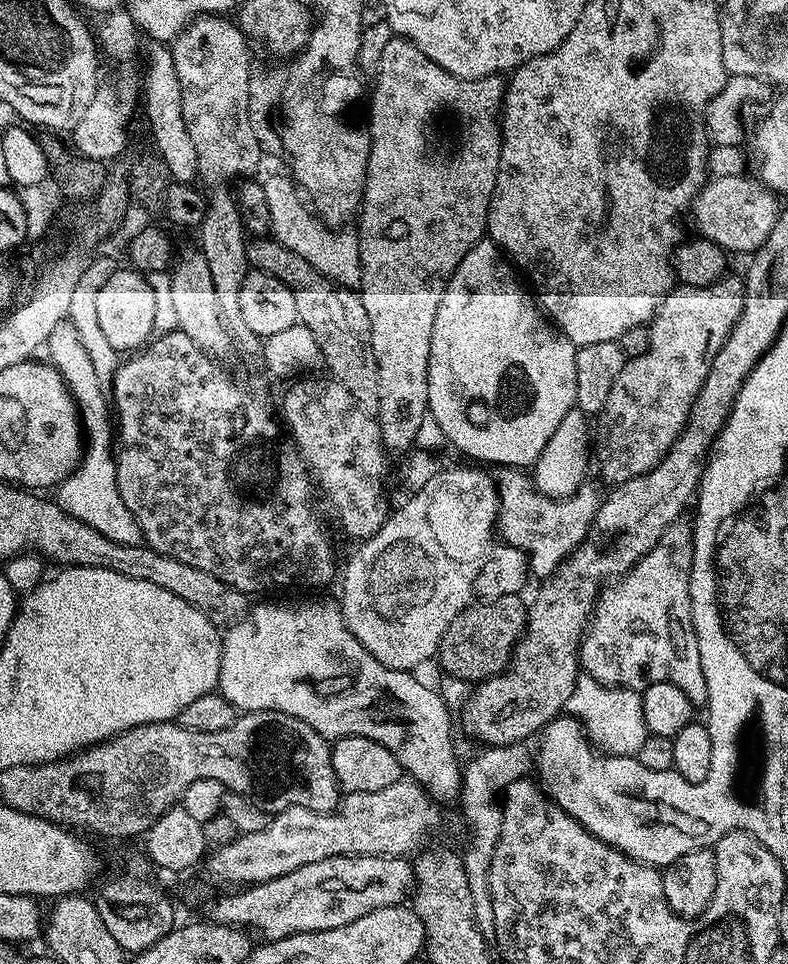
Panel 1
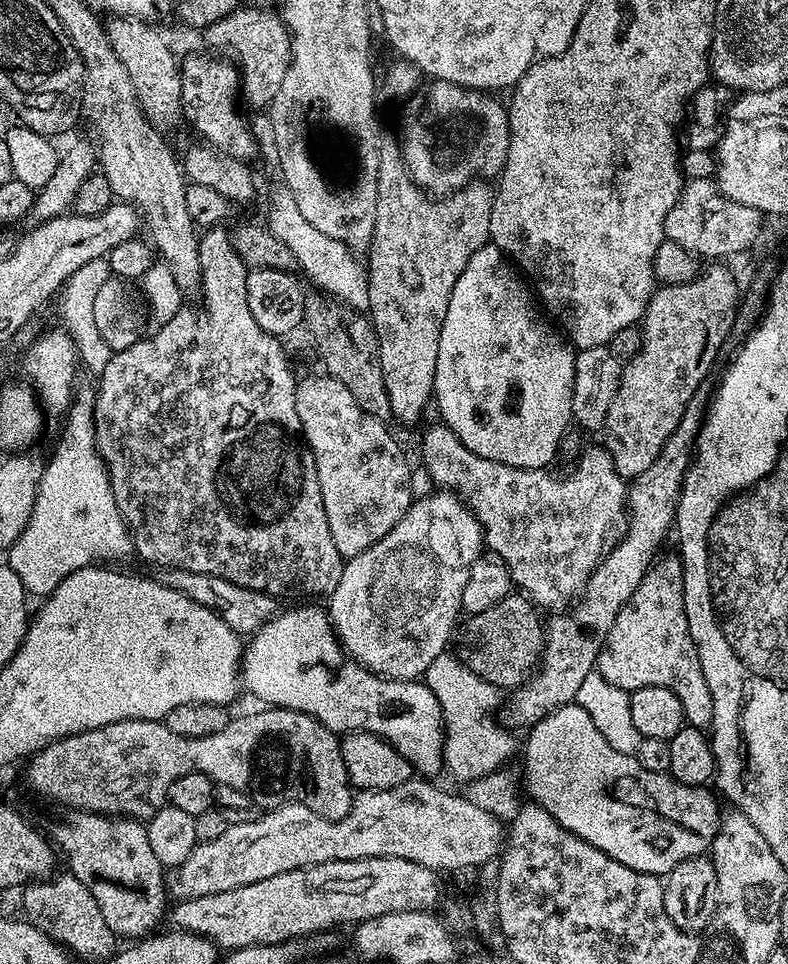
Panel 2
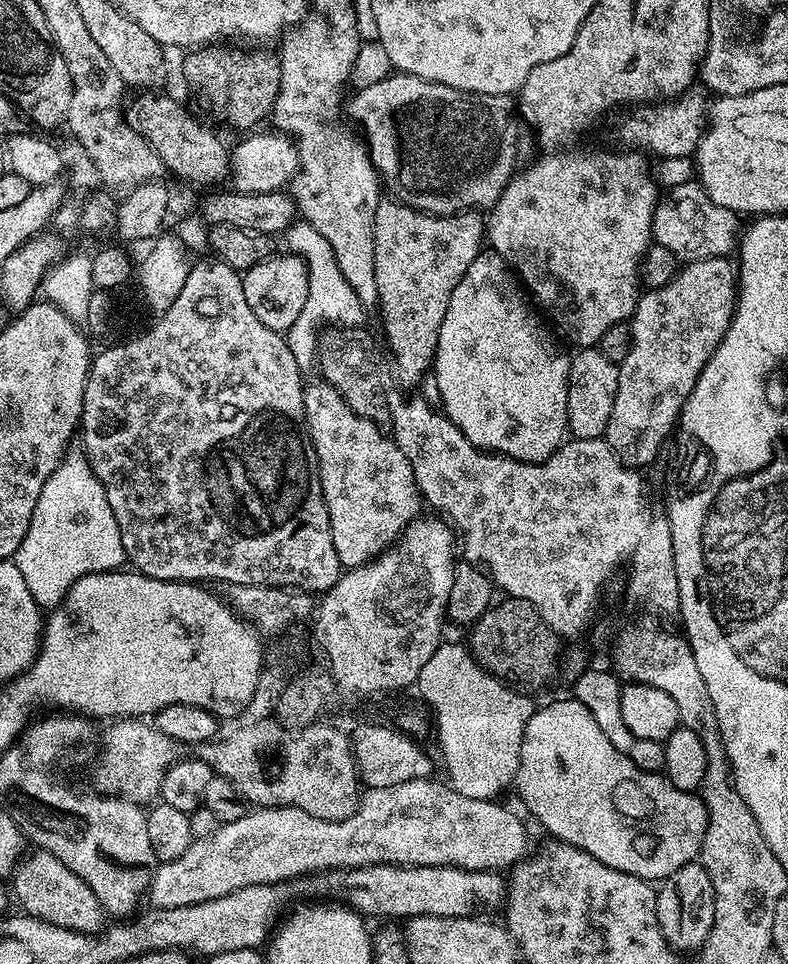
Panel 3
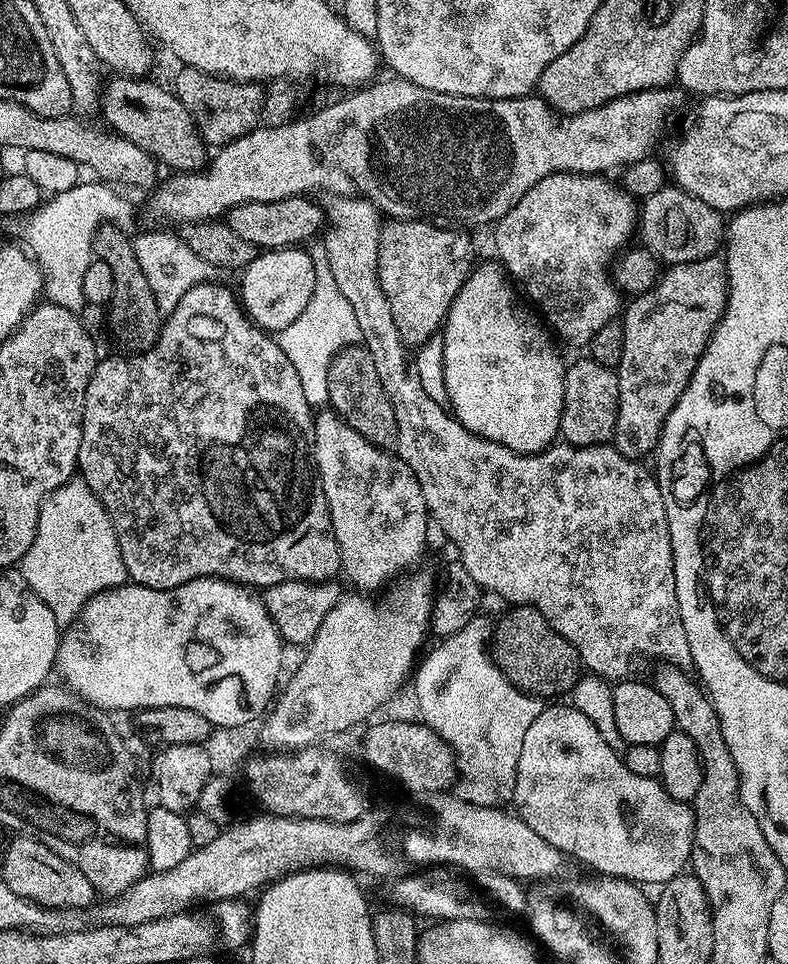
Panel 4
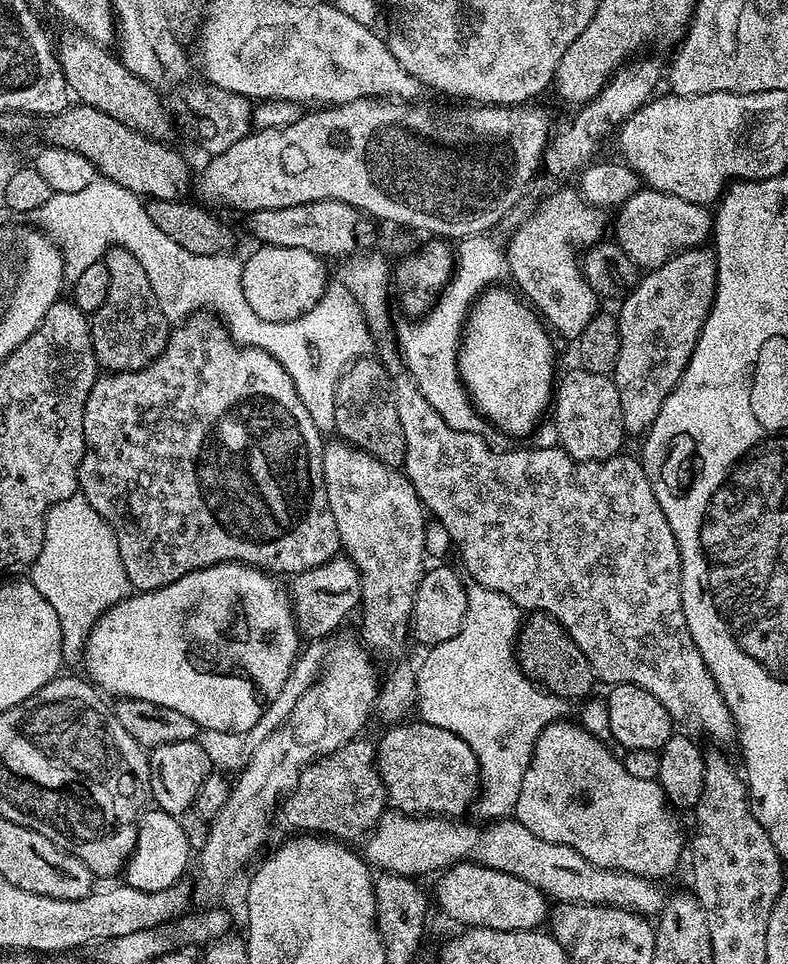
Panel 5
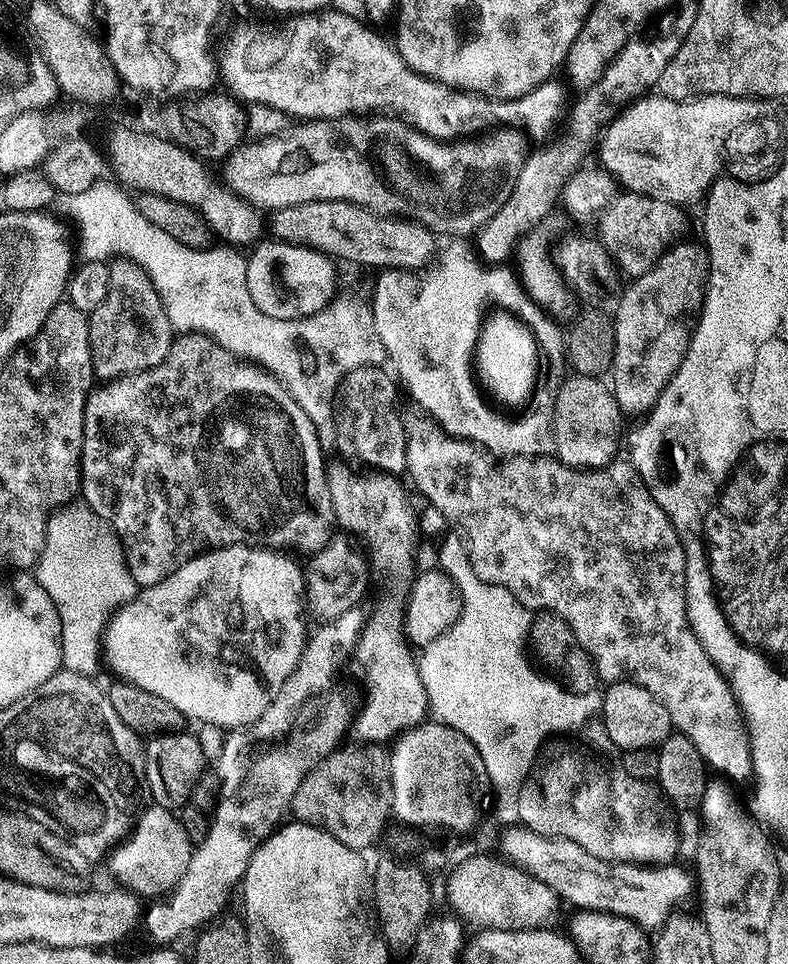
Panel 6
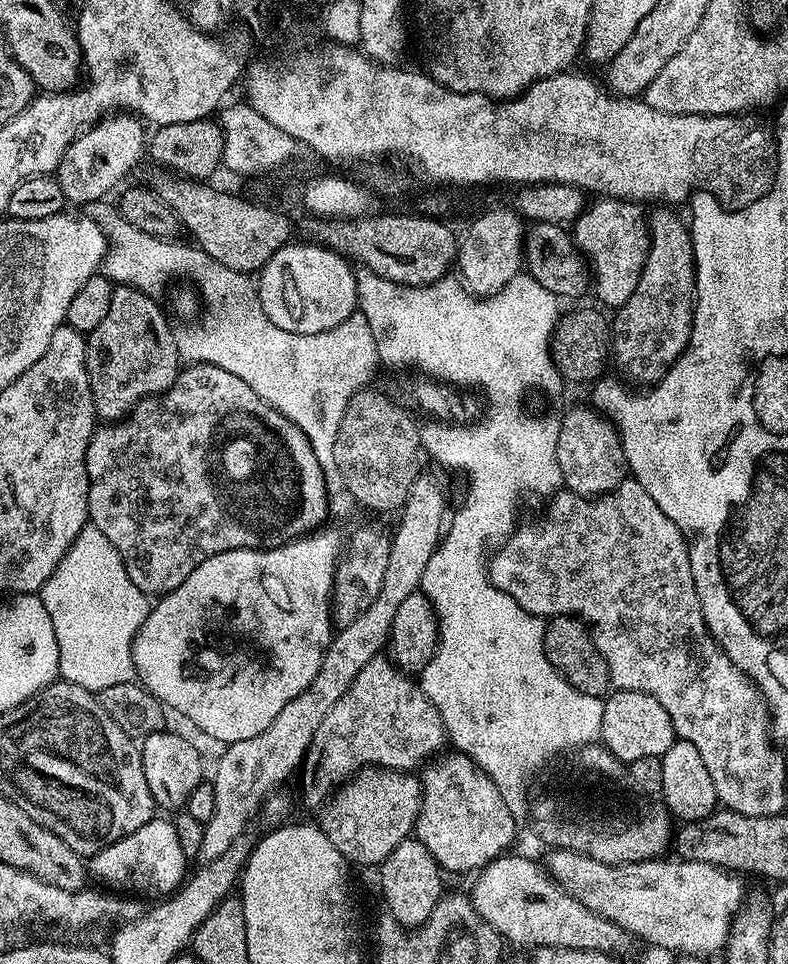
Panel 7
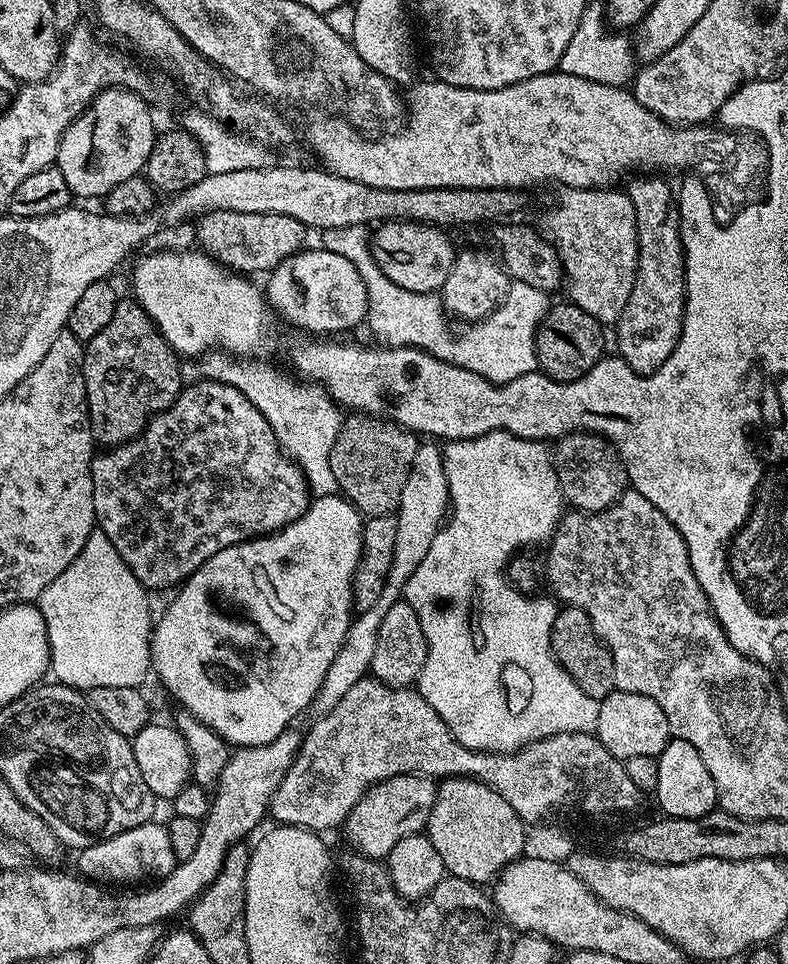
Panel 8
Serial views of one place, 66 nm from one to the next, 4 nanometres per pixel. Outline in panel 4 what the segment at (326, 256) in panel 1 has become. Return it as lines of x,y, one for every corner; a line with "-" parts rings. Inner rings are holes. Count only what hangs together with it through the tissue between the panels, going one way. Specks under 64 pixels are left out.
313,243
309,252
314,262
314,291
310,296
310,302
306,302
306,310
302,310
302,314
298,314
298,318
294,318
294,322
290,322
286,330
278,333
278,343
282,354
290,358
290,366
298,370
306,402
313,406
324,406
328,404
328,379
334,358
342,349
359,345
361,339
358,318
350,302
346,302
342,290
338,290
334,274
330,274
329,259
326,258
323,243

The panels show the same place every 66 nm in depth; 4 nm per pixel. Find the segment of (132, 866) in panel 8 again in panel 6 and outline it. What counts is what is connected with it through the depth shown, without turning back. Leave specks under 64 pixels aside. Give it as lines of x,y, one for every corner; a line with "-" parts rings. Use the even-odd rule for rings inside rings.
151,807
135,817
132,831
123,842
112,849
106,863
121,889
135,892
141,898
164,898
176,887
182,874
186,874
194,845
190,838
186,838
186,830
182,830
180,817
173,809

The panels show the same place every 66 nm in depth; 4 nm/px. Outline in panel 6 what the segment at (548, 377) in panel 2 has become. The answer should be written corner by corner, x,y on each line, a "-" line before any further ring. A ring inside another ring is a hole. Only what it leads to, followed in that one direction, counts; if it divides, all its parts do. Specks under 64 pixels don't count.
496,310
483,321
477,338
474,370
487,391
492,391
504,404
527,405
537,391
536,375
542,372
542,351
536,335
511,311

